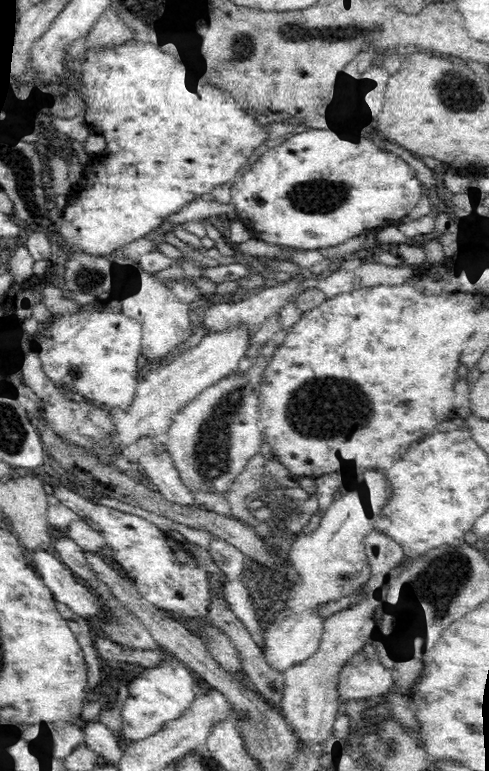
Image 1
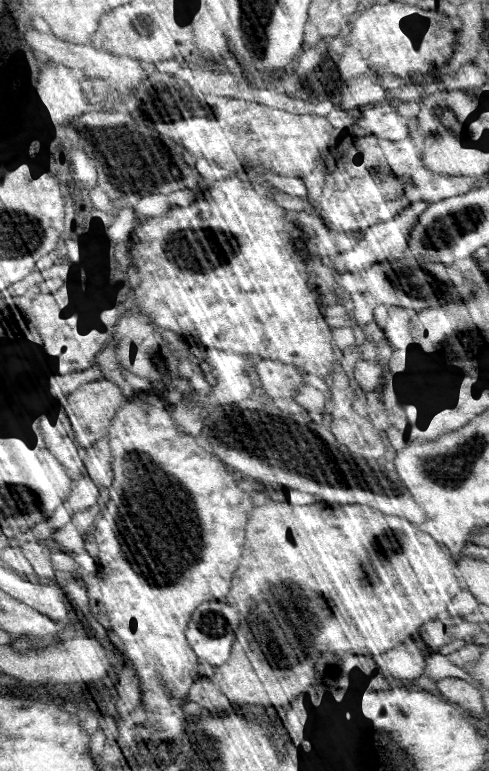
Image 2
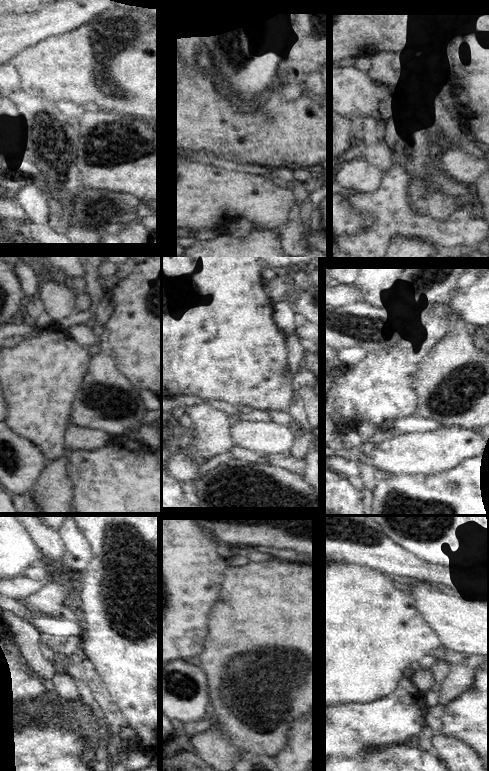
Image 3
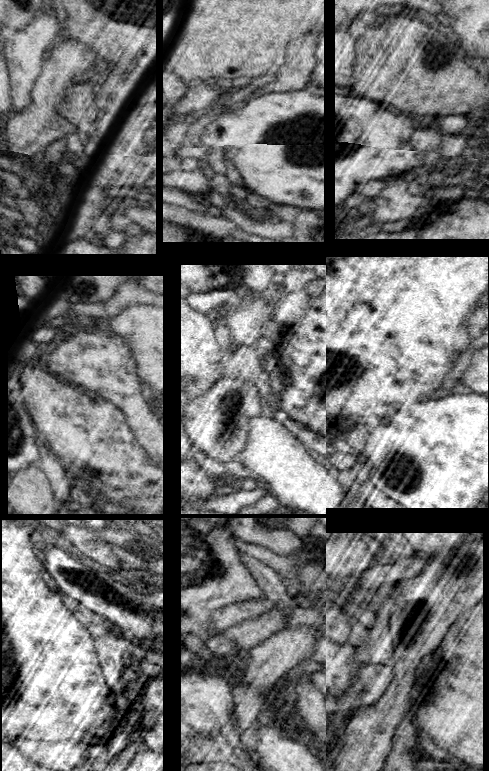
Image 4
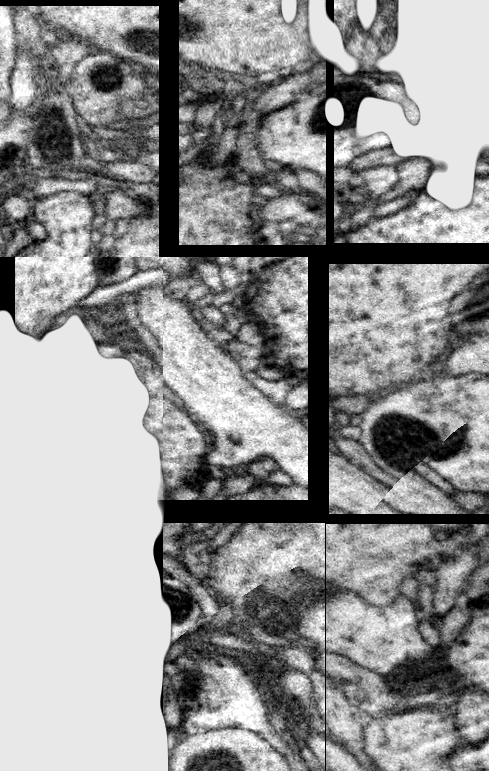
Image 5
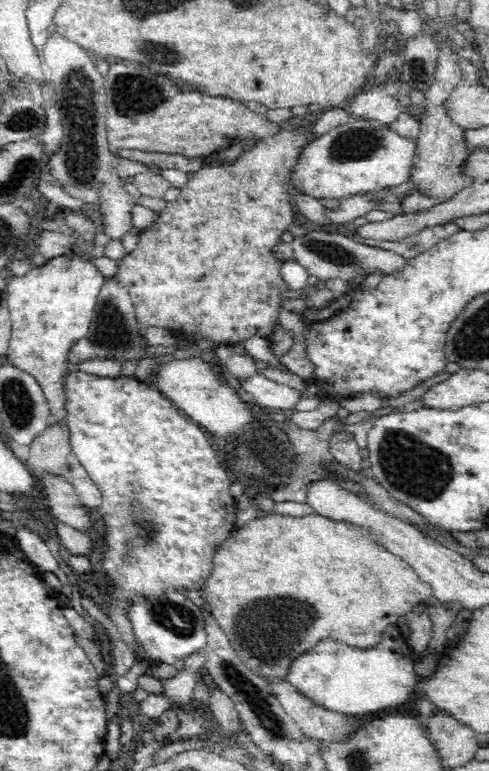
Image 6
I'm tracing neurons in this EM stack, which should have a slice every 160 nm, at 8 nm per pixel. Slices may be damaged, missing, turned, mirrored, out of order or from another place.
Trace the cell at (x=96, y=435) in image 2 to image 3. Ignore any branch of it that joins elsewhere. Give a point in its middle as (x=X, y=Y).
(x=51, y=494)

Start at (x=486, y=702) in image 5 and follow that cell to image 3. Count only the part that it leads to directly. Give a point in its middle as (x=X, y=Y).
(x=463, y=766)

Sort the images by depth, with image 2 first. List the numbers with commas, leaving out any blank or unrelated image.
2, 3, 6, 5, 4, 1

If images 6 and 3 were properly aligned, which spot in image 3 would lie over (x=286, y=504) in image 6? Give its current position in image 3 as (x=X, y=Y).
(x=264, y=561)

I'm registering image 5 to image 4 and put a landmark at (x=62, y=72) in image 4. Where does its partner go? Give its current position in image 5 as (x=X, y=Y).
(x=51, y=56)

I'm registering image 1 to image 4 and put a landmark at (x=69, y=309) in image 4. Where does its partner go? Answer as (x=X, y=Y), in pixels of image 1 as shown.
(x=88, y=311)

